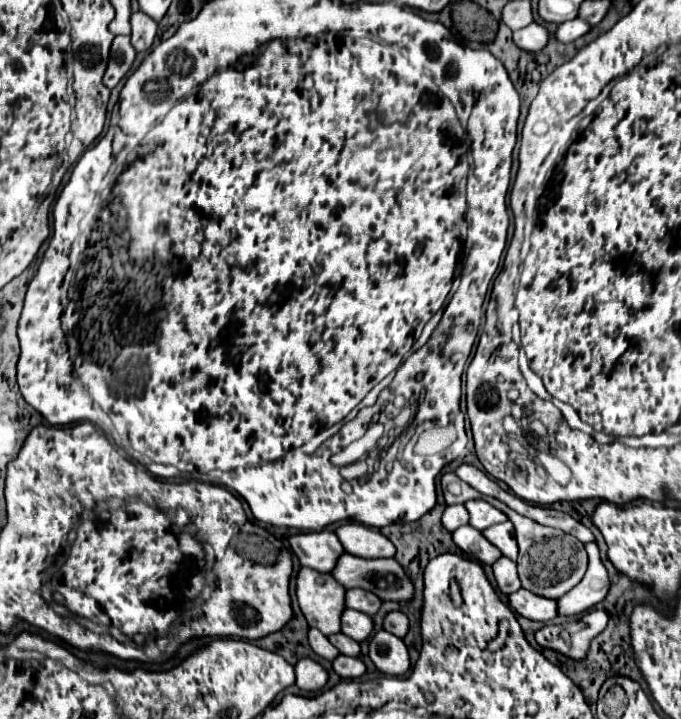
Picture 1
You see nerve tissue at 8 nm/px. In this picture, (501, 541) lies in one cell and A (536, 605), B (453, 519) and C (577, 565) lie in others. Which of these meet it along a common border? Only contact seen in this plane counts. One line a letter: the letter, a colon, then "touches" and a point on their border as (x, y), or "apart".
A: apart
B: apart
C: touches (515, 538)

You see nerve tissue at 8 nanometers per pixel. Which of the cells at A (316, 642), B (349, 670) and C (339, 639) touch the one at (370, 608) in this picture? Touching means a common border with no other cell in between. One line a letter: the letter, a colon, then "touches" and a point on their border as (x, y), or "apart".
A: apart
B: apart
C: apart

